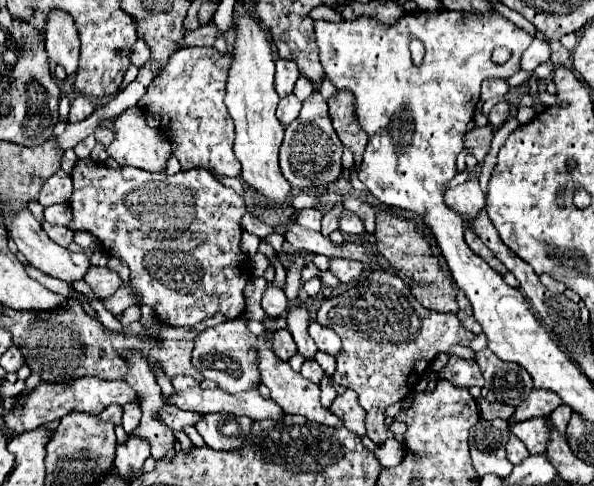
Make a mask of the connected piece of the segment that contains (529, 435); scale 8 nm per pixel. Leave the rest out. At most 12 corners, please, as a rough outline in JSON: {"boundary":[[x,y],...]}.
{"boundary":[[543,418],[511,424],[529,454],[547,448],[549,424]]}

